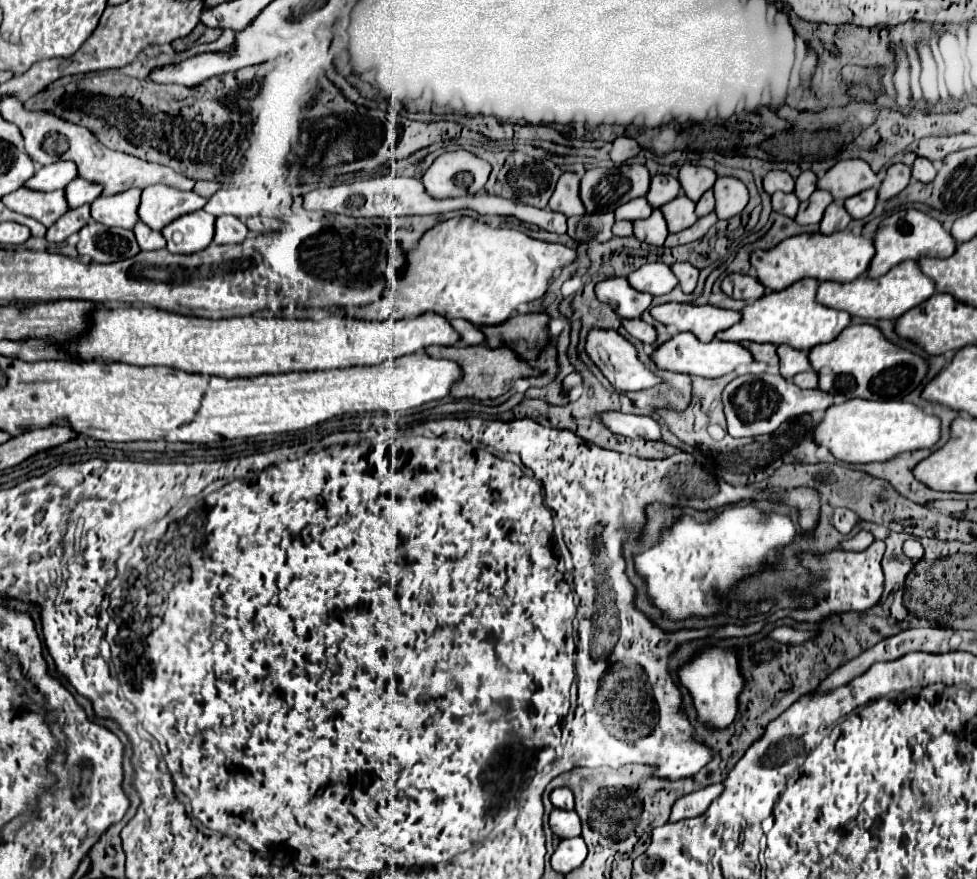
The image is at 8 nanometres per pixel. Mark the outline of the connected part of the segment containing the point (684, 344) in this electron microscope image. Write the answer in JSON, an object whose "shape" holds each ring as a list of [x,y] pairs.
{"shape":[[[677,333],[663,345],[659,345],[653,355],[653,363],[657,369],[665,371],[675,371],[675,373],[685,373],[685,375],[699,375],[699,377],[721,377],[729,371],[733,371],[741,363],[751,363],[753,357],[747,349],[743,349],[739,343],[725,343],[725,341],[711,341],[703,343],[697,341],[695,335],[691,333]]]}

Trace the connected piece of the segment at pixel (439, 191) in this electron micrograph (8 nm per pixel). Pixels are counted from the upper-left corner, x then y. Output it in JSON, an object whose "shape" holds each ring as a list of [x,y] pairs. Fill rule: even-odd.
{"shape":[[[469,151],[439,155],[423,175],[425,191],[433,199],[475,195],[487,183],[491,165]]]}

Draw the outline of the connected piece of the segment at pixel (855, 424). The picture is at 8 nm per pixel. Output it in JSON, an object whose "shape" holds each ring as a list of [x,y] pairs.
{"shape":[[[851,399],[841,405],[831,405],[825,411],[825,417],[819,421],[819,427],[815,427],[813,435],[815,443],[827,447],[831,455],[839,461],[847,463],[877,463],[877,461],[889,461],[897,457],[903,451],[915,451],[915,449],[927,449],[933,447],[939,439],[939,419],[935,415],[925,415],[919,407],[905,401],[865,401],[865,399]]]}

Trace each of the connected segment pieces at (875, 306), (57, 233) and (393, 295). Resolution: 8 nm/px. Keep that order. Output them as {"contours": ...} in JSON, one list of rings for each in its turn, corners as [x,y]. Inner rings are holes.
{"contours":[[[[903,261],[895,265],[891,271],[887,271],[879,279],[871,279],[867,275],[861,275],[855,281],[849,283],[819,283],[819,291],[815,299],[823,303],[825,307],[847,311],[851,317],[863,317],[863,319],[897,319],[911,307],[923,303],[935,293],[935,285],[929,277],[925,277],[915,261]]],[[[81,205],[77,209],[69,209],[57,223],[53,223],[47,229],[47,241],[61,243],[67,237],[71,237],[73,233],[77,233],[81,227],[85,227],[89,221],[91,221],[89,205]]],[[[453,217],[425,231],[417,247],[407,251],[407,271],[403,271],[403,275],[399,275],[399,279],[395,279],[391,287],[387,287],[387,291],[383,293],[383,299],[367,307],[357,307],[357,309],[351,307],[341,311],[345,317],[355,317],[355,319],[407,319],[407,317],[419,317],[427,311],[433,311],[447,319],[453,319],[453,317],[465,319],[473,325],[499,325],[511,317],[517,305],[541,299],[551,281],[551,273],[571,263],[573,259],[575,259],[575,251],[565,245],[537,241],[517,229],[491,227],[491,225],[473,221],[471,217]]]]}

